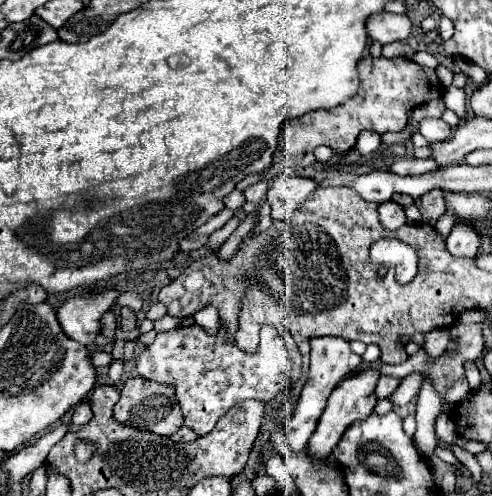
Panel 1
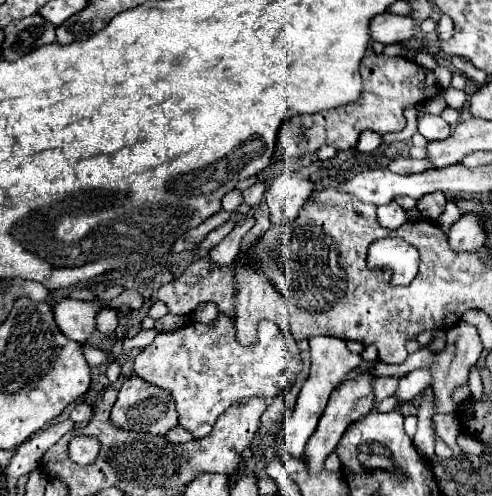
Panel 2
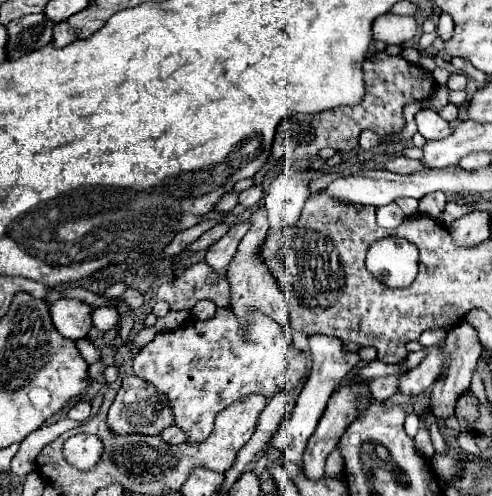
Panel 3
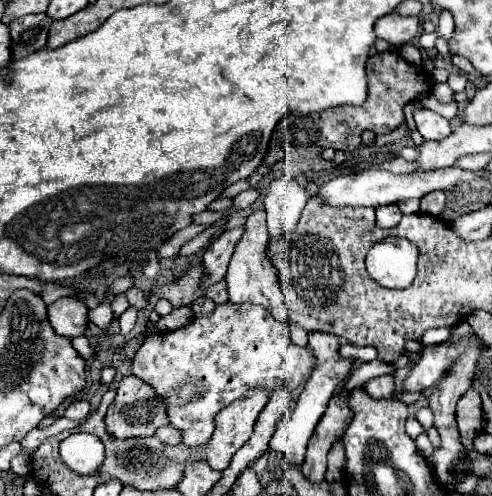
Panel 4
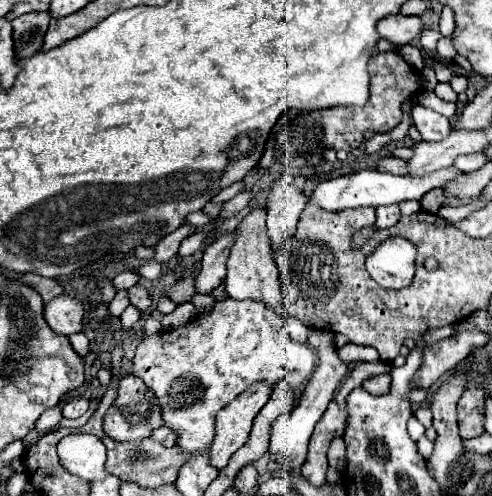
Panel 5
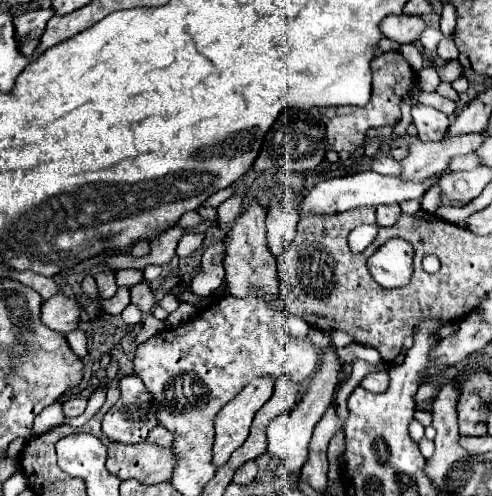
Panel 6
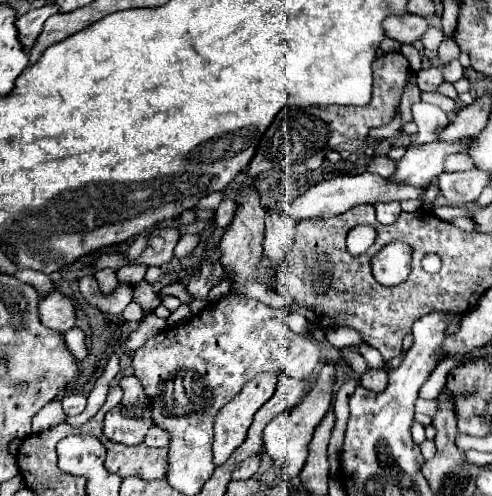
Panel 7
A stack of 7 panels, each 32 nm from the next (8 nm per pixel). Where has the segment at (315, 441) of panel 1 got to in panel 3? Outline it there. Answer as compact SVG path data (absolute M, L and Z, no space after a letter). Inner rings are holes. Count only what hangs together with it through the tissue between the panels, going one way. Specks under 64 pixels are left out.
M360 380L358 384L352 384L352 382L346 382L344 386L340 386L328 400L328 406L326 406L326 412L322 414L320 422L318 422L318 428L316 432L312 434L312 438L308 440L308 446L306 446L306 452L304 452L304 472L308 478L312 480L318 480L322 474L324 474L324 464L326 464L326 456L336 448L340 436L344 434L344 430L348 428L348 424L360 416L360 408L356 408L356 396L360 396L360 400L372 400L370 392L368 392L368 382L366 380Z

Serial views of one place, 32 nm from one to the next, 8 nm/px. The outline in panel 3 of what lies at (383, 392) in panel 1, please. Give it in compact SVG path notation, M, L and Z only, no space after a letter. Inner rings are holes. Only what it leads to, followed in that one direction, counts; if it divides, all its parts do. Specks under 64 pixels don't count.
M386 376L386 378L374 378L370 380L370 390L374 400L382 402L390 398L398 390L398 376Z

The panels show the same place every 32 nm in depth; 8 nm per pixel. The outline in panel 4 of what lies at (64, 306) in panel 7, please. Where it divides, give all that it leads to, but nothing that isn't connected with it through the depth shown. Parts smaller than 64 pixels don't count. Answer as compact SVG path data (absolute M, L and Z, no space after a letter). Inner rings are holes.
M58 298L48 306L48 320L60 336L82 336L88 326L88 306L78 298Z

